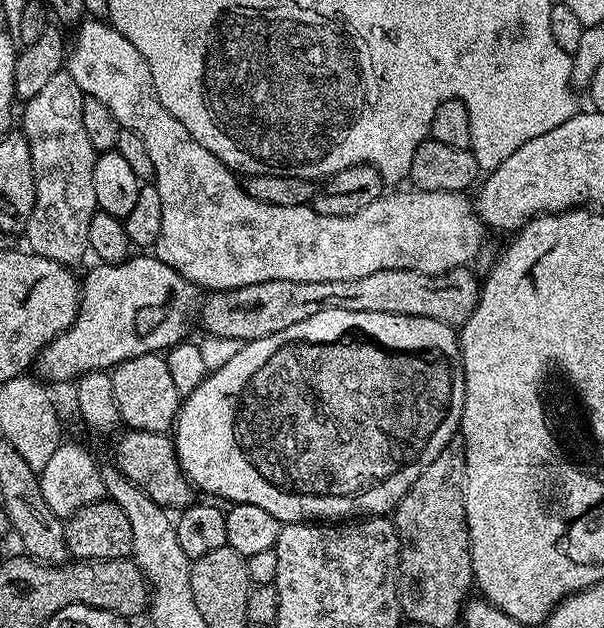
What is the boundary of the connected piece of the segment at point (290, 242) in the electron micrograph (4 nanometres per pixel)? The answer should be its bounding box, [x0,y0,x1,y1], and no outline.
[65,18,485,290]

